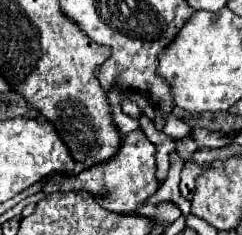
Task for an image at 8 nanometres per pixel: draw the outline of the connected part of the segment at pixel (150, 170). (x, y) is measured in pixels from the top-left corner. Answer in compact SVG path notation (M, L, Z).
M142 128L122 136L122 144L112 158L102 164L96 164L88 170L80 172L78 190L92 192L102 208L114 210L116 214L136 214L136 210L146 204L146 200L160 188L160 180L156 178L156 146L146 138Z

